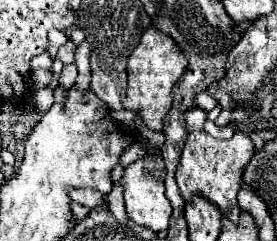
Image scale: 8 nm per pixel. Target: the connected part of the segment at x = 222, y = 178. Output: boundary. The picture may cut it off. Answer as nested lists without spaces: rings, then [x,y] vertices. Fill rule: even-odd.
[[[194,107],[184,113],[186,119],[186,131],[188,139],[180,157],[180,163],[176,167],[176,183],[180,189],[180,195],[184,197],[186,203],[192,203],[196,195],[208,199],[212,205],[216,205],[228,219],[238,223],[240,219],[240,209],[236,203],[236,195],[240,191],[240,171],[244,169],[244,163],[252,157],[254,143],[244,135],[244,133],[234,133],[230,141],[220,141],[212,139],[208,133],[202,131],[204,121],[206,121],[206,111]]]

